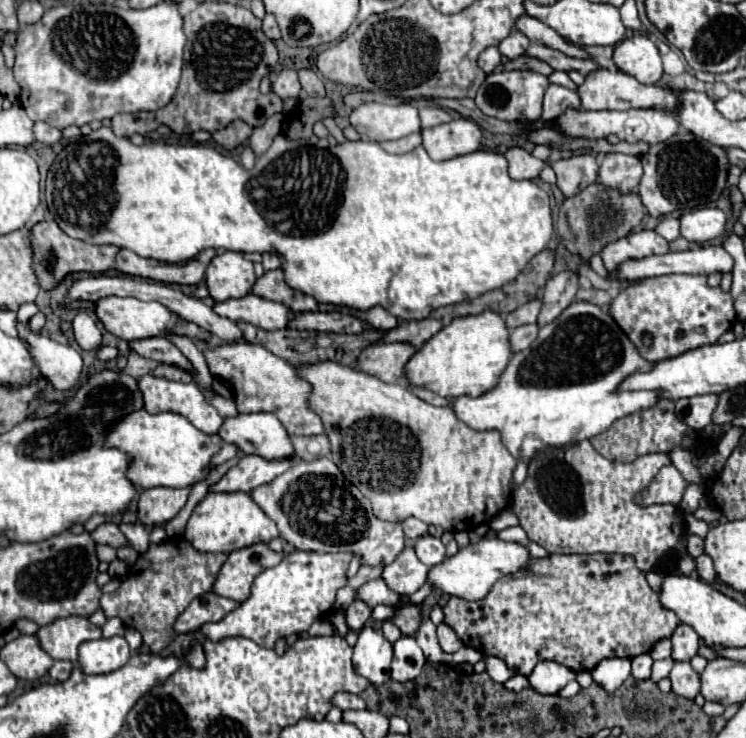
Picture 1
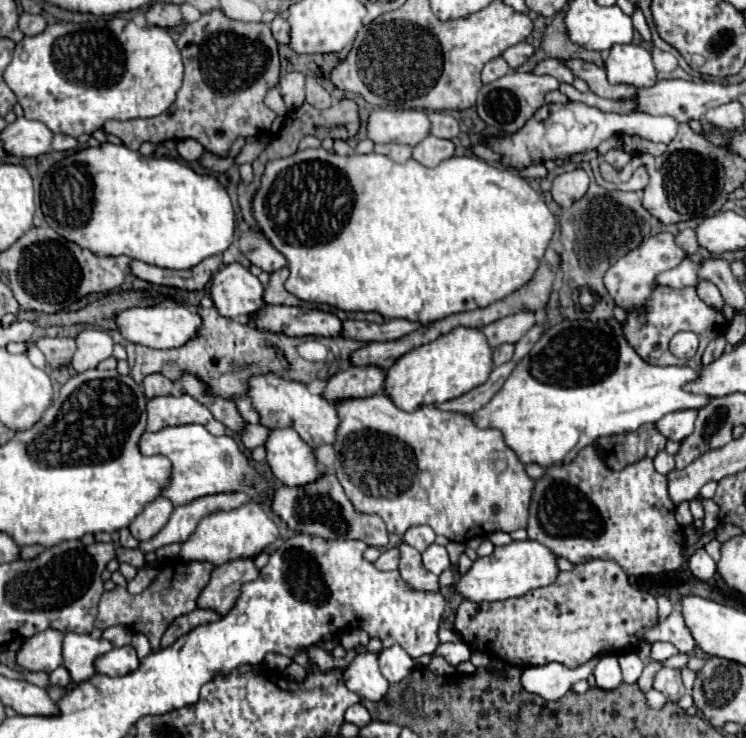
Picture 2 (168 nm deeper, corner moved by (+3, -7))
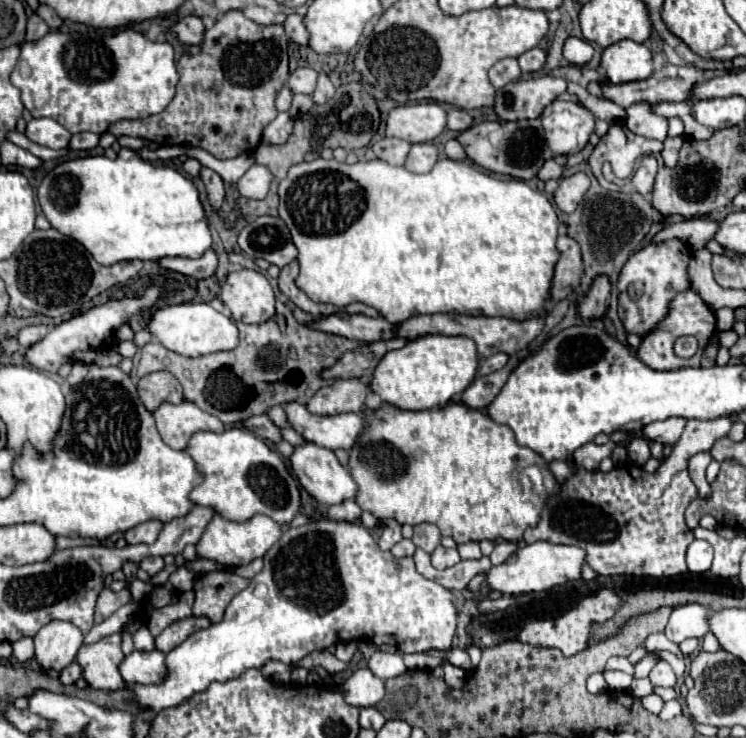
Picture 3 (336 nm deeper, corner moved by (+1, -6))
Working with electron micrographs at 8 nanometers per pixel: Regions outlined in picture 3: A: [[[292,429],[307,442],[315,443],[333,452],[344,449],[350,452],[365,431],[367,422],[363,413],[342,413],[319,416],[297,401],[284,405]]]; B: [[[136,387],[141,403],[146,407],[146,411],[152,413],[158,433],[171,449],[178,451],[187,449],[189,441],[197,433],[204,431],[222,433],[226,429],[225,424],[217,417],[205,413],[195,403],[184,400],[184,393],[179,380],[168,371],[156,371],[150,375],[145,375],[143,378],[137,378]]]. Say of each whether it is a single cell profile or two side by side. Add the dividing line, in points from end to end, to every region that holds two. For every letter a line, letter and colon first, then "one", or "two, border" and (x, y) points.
A: one
B: two, border (183, 400), (178, 403), (163, 402), (152, 413)

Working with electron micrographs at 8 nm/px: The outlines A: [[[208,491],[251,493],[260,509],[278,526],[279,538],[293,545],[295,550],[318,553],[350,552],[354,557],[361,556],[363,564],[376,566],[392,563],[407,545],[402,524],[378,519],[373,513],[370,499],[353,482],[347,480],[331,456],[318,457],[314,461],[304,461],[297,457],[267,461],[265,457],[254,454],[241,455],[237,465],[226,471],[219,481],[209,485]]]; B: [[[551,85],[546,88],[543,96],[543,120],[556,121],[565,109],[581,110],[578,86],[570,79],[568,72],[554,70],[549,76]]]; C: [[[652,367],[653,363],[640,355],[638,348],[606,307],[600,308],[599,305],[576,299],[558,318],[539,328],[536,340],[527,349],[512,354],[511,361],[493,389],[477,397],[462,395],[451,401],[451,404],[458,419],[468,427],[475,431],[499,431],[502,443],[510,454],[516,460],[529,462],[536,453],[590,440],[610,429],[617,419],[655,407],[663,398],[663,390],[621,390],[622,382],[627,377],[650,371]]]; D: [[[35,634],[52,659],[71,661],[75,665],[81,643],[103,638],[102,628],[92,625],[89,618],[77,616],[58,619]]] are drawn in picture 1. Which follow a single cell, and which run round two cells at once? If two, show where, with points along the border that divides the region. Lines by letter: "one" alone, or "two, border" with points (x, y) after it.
A: two, border (298, 459), (279, 475), (257, 486), (250, 492)
B: two, border (551, 84), (560, 84), (576, 92)
C: one
D: one

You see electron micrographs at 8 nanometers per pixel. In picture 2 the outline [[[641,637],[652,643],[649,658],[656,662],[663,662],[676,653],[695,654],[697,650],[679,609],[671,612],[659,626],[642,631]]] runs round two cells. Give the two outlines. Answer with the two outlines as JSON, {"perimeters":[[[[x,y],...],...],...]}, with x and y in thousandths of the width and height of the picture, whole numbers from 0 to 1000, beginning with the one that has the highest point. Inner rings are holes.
{"perimeters":[[[[910,825],[899,829],[883,848],[869,851],[859,856],[859,863],[867,870],[897,870],[905,875],[909,885],[932,886],[934,877],[929,860],[918,847],[916,833]]],[[[875,870],[873,873],[873,883],[871,883],[871,894],[877,894],[879,897],[889,897],[903,886],[909,885],[905,875],[897,870]]]]}

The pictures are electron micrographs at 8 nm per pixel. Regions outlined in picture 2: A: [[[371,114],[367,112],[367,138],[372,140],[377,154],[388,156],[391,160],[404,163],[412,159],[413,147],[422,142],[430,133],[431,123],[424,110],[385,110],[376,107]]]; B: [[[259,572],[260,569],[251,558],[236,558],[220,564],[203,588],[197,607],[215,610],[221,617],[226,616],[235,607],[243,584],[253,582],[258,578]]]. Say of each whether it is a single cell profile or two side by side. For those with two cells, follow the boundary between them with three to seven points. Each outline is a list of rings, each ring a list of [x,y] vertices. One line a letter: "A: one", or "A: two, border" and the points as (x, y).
A: two, border (375, 143), (393, 142), (412, 147)
B: one

